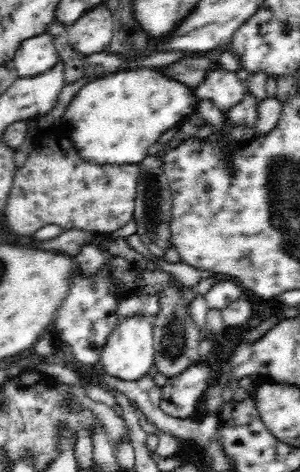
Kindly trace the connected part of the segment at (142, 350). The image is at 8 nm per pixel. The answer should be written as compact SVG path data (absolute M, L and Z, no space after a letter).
M138 312L130 316L120 317L108 336L108 342L100 353L98 370L114 378L131 381L138 380L148 374L155 358L154 316Z

